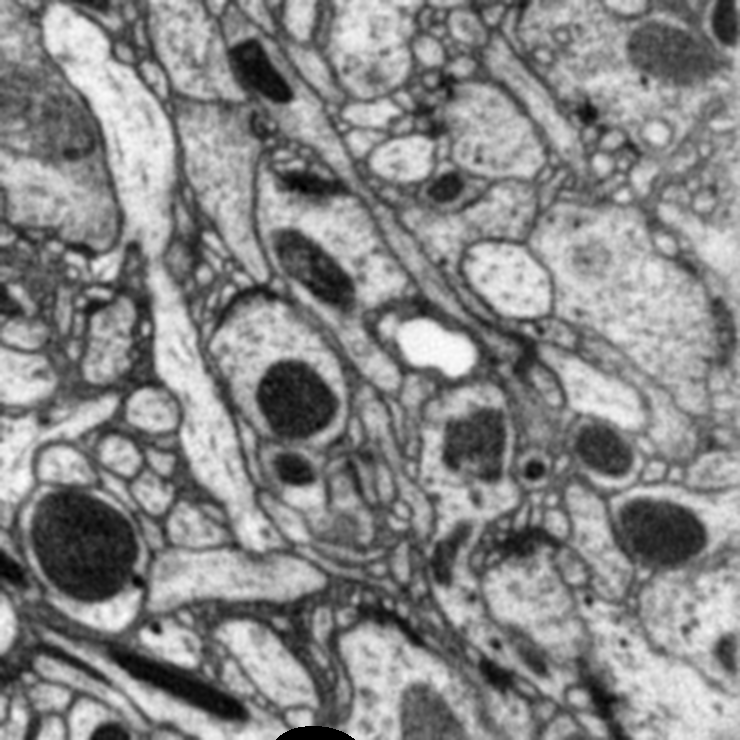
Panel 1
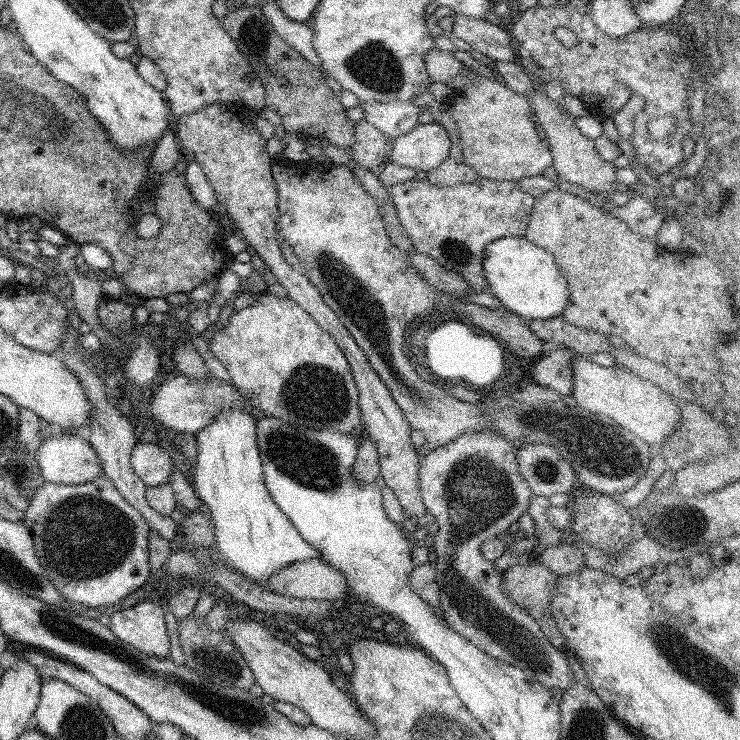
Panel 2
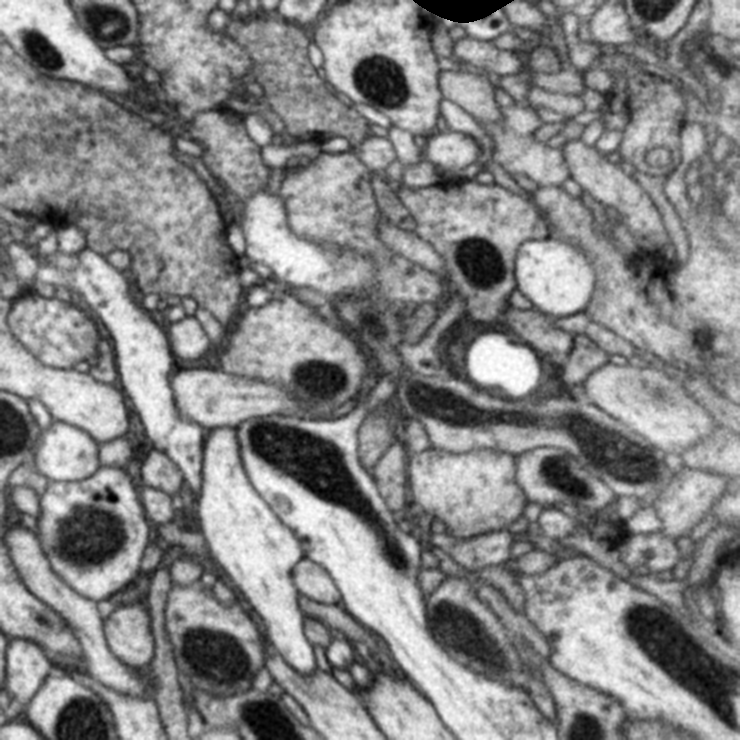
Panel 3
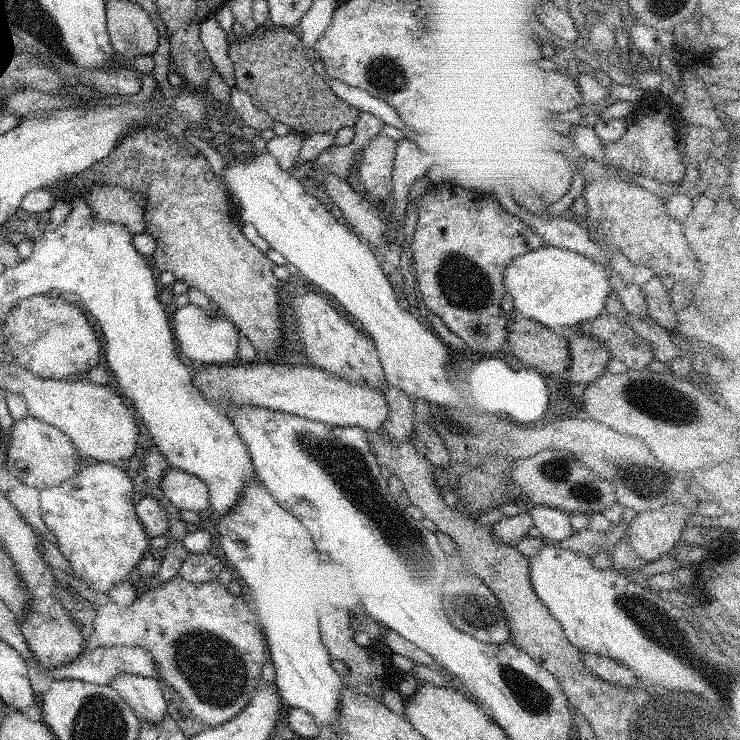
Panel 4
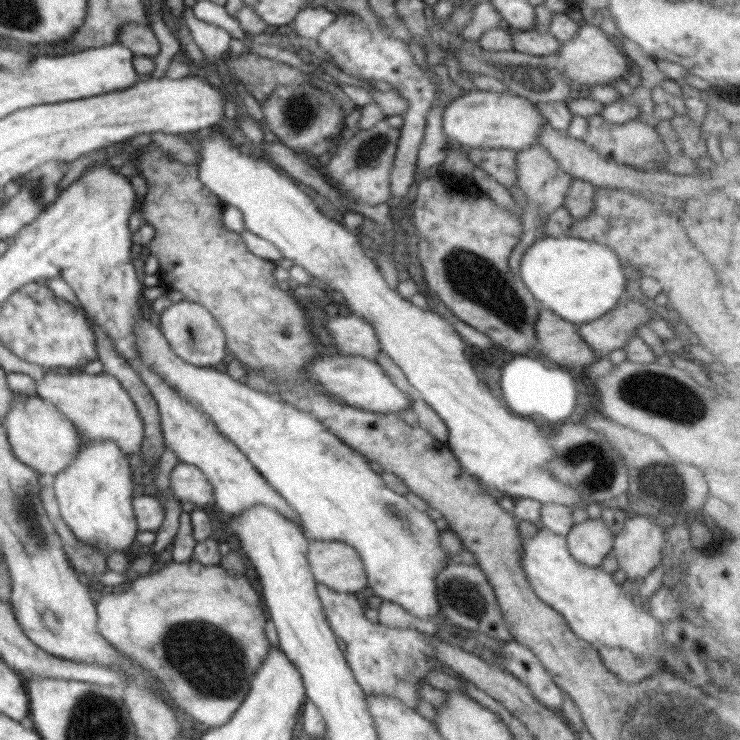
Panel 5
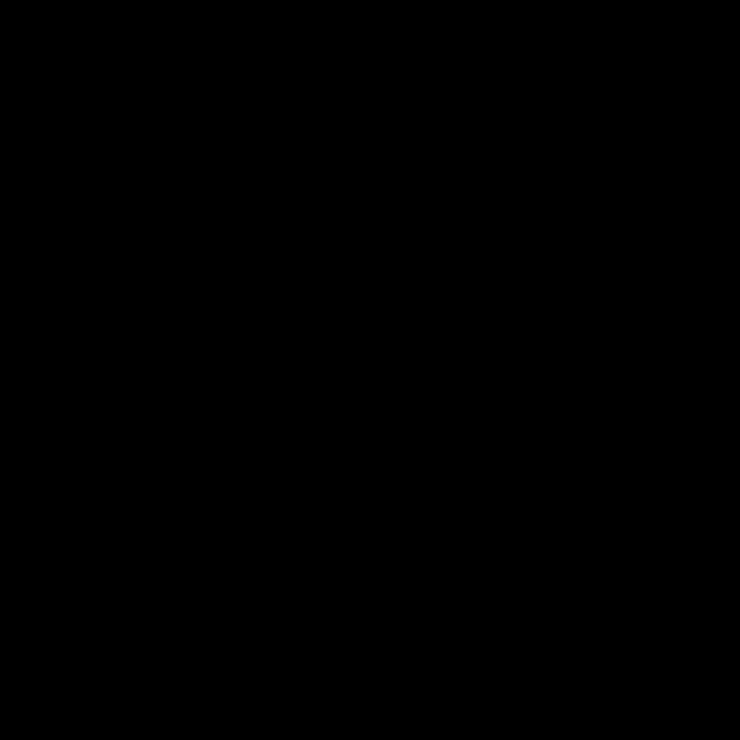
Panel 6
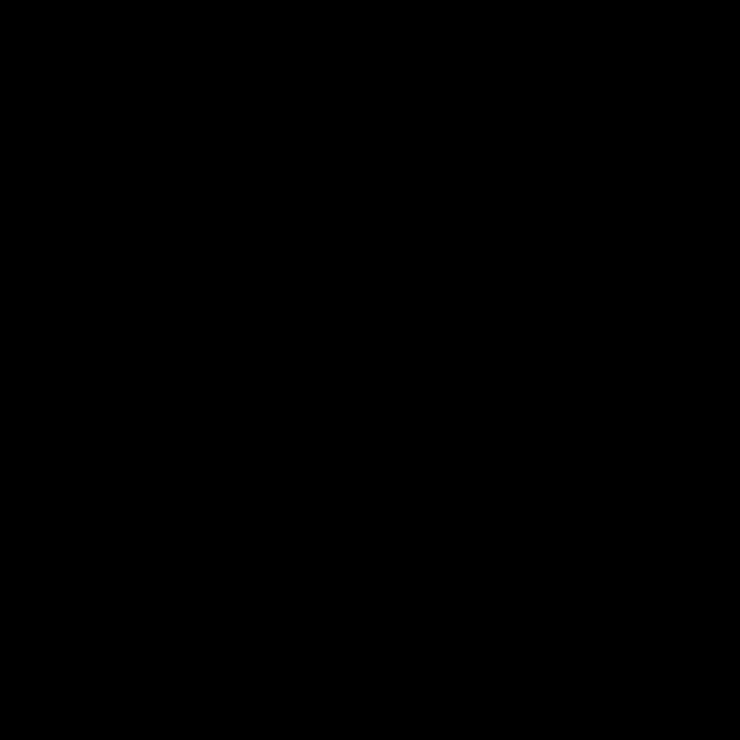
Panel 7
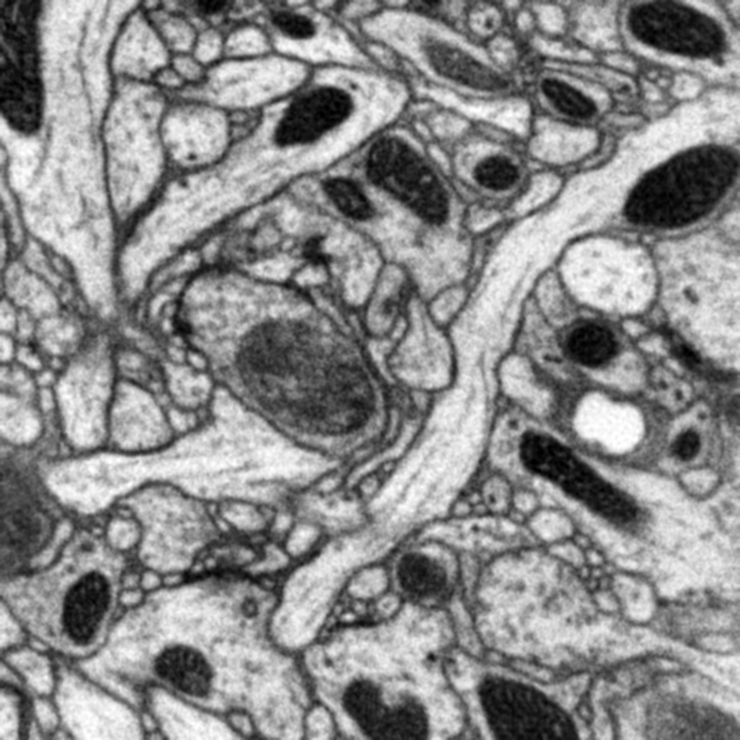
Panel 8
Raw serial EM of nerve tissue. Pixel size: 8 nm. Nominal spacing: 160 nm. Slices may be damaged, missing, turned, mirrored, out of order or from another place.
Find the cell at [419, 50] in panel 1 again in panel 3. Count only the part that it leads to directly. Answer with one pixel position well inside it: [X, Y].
[474, 96]

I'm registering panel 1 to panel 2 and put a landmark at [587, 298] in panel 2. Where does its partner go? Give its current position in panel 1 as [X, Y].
[580, 305]

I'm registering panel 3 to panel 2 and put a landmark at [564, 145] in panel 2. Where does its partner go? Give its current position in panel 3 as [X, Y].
[569, 148]

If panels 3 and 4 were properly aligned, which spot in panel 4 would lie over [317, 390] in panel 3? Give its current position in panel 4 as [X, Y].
[337, 390]

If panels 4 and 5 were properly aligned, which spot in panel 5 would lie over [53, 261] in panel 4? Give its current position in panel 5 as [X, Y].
[31, 248]

